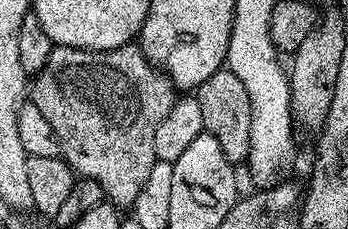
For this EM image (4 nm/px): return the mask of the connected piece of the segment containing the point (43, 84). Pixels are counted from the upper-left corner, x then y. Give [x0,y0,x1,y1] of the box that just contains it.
[31,44,178,208]

